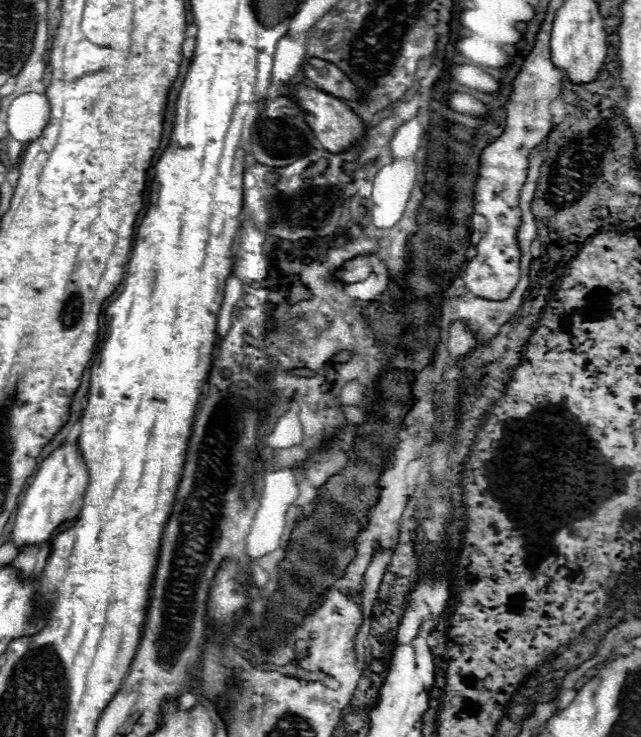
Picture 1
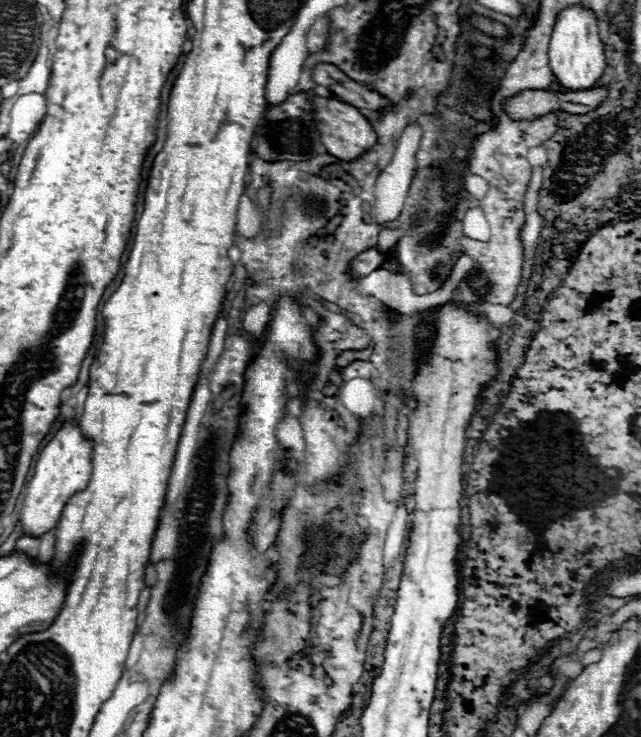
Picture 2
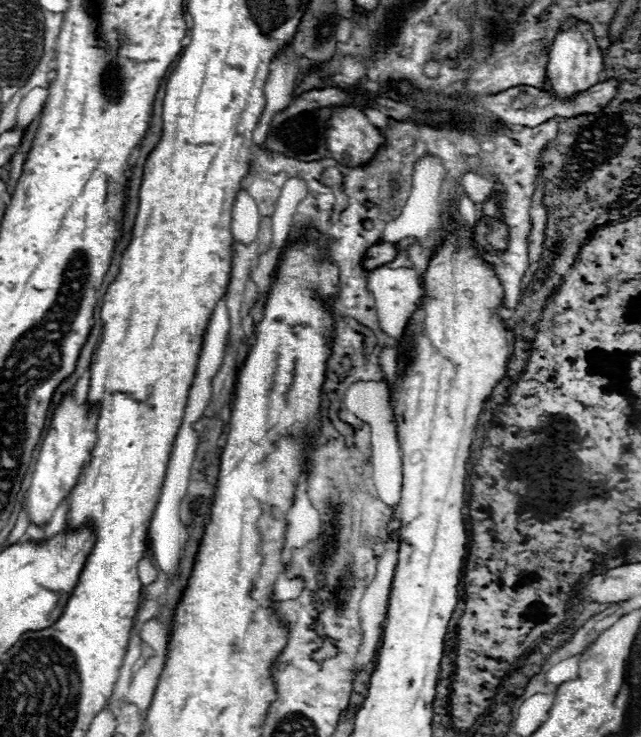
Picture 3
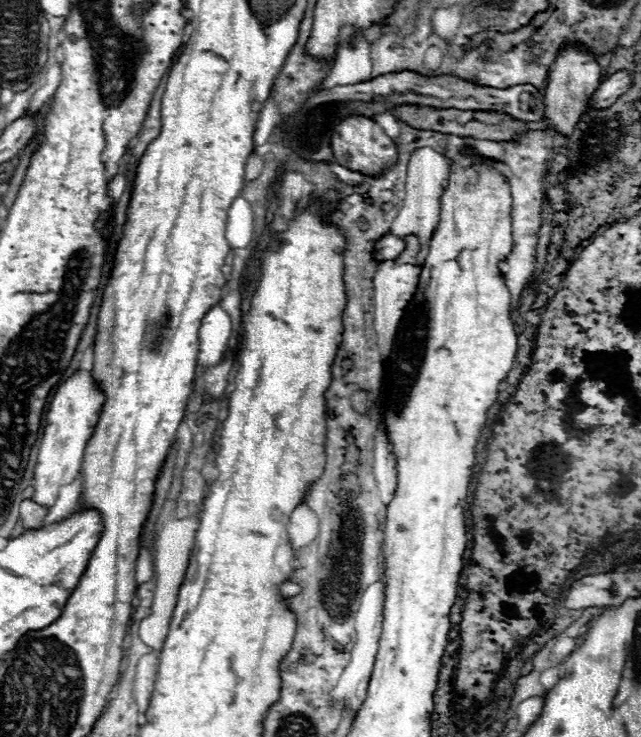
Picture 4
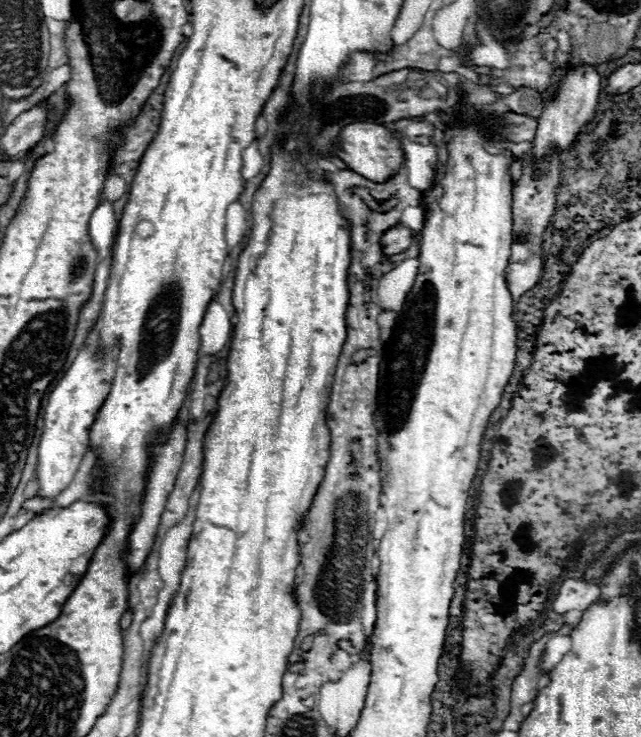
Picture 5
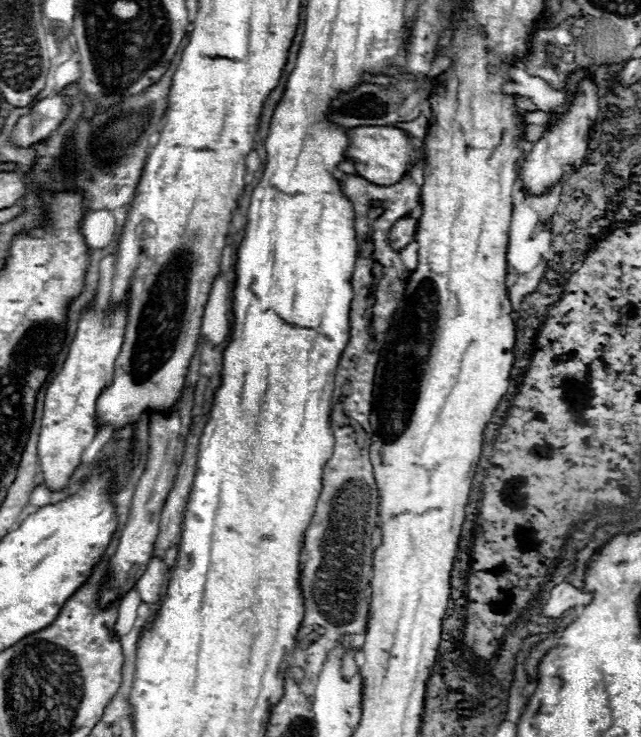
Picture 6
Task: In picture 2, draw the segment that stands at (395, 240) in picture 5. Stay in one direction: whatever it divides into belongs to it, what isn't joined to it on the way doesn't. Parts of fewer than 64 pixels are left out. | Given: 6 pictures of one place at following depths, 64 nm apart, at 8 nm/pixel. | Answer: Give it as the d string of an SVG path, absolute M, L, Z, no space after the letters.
M370 248L370 250L362 252L360 256L356 256L356 258L352 260L352 274L362 278L362 276L370 274L372 270L376 270L378 266L382 266L384 262L388 262L388 260L390 260L390 254L382 254L382 252L378 252L378 250Z

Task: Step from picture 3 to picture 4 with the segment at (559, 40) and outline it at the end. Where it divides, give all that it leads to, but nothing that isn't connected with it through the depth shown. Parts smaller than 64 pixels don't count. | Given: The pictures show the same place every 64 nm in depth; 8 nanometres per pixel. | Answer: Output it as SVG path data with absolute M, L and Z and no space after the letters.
M574 48L562 50L556 56L554 66L550 68L550 74L548 74L548 86L546 86L546 92L544 92L546 110L544 110L544 118L540 120L538 128L554 130L556 134L562 134L566 138L572 136L574 126L590 110L588 102L600 86L600 72L602 70L600 70L598 62L592 54L582 52L582 50L574 50Z

